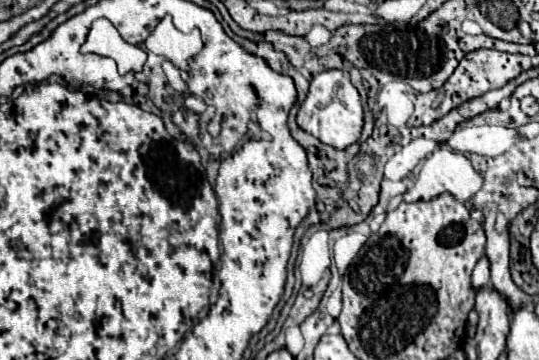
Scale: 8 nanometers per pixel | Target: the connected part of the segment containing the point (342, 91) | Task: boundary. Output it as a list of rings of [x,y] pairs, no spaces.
[[[326,69],[314,75],[310,81],[310,91],[298,109],[296,121],[306,133],[314,135],[322,143],[332,145],[336,149],[346,149],[348,145],[356,143],[360,139],[364,121],[362,121],[360,95],[358,89],[352,85],[348,73],[342,73],[340,69]]]

